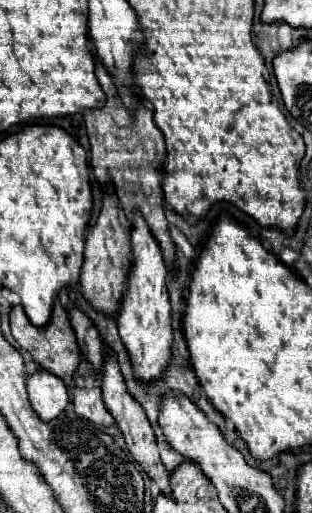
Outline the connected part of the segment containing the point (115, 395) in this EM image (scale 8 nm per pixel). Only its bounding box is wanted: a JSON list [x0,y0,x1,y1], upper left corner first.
[102,351,172,495]

